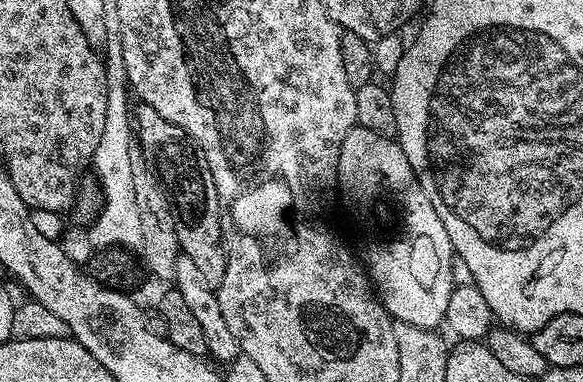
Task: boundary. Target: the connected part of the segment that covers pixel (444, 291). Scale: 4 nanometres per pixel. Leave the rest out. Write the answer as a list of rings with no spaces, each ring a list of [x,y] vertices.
[[[355,125],[348,137],[344,137],[344,145],[340,149],[338,182],[347,201],[358,203],[354,207],[354,215],[366,230],[366,274],[390,318],[417,327],[437,328],[437,323],[441,324],[444,320],[448,299],[455,289],[452,279],[454,246],[450,243],[448,229],[444,229],[444,221],[436,217],[436,209],[432,209],[428,193],[424,193],[412,165],[408,165],[402,146],[394,139]]]

